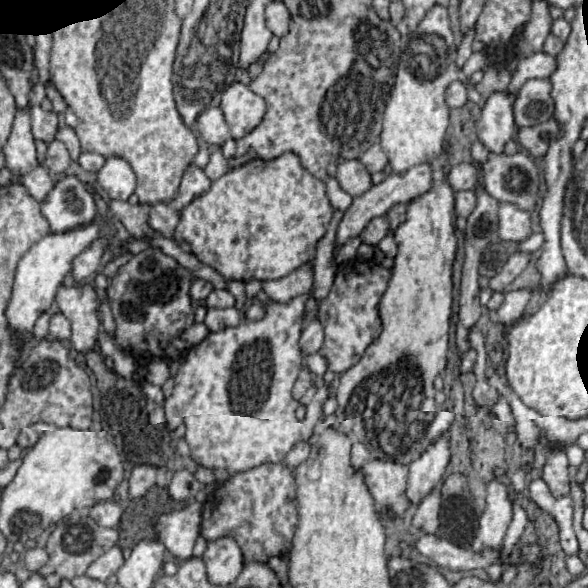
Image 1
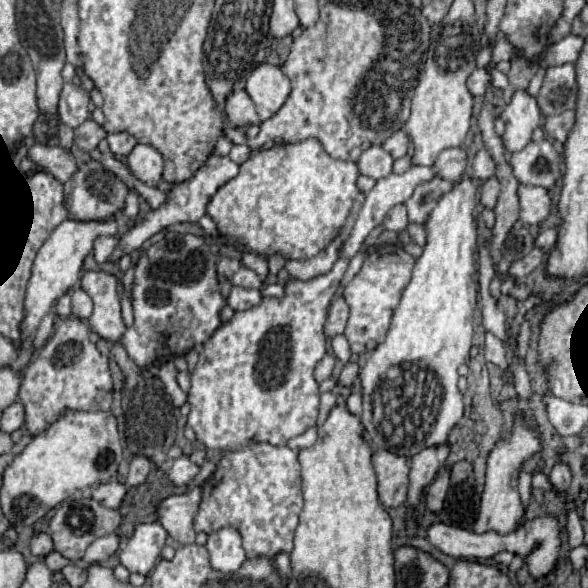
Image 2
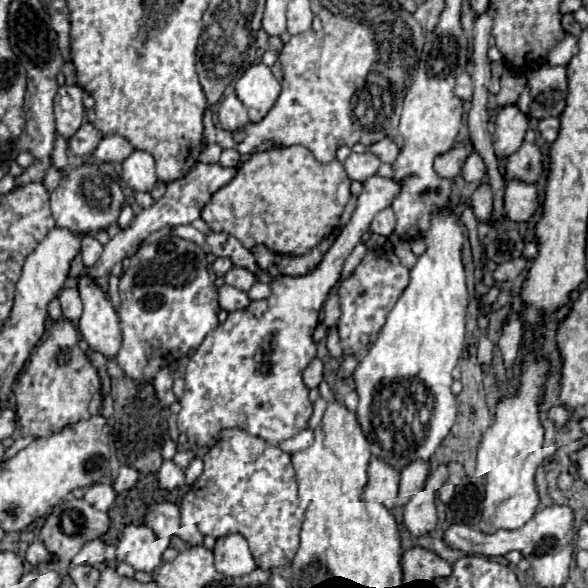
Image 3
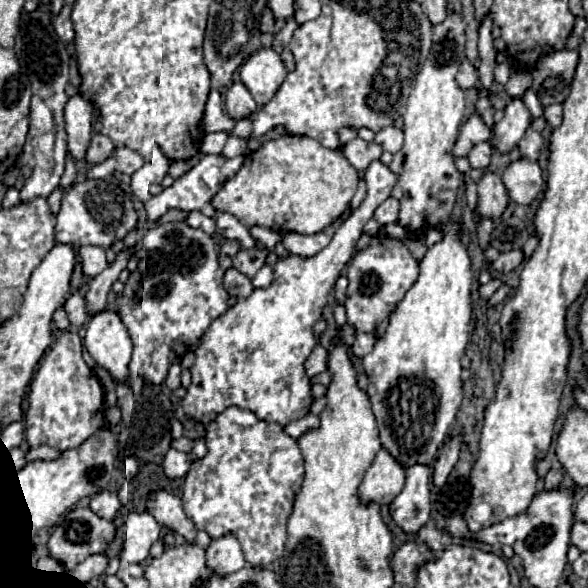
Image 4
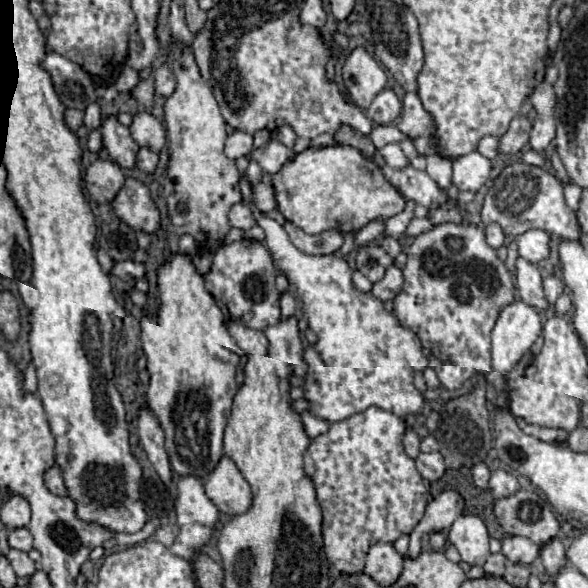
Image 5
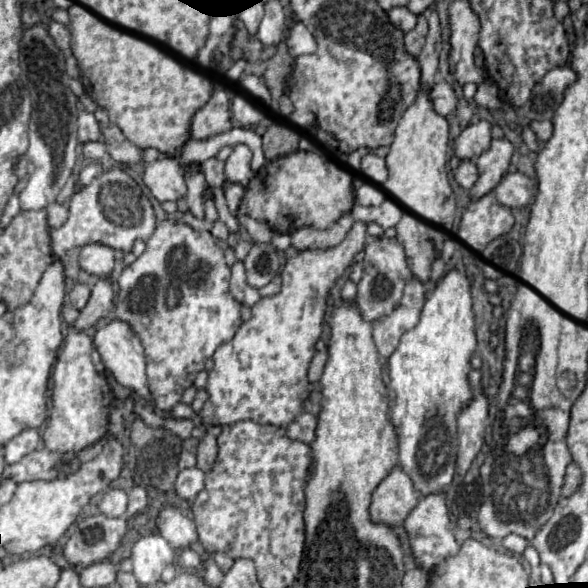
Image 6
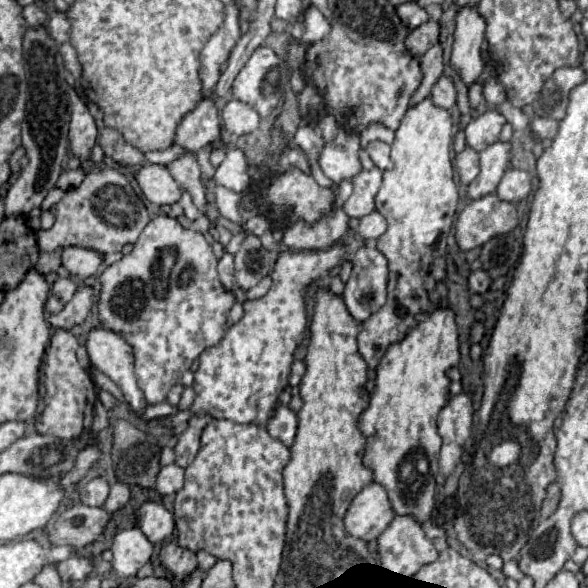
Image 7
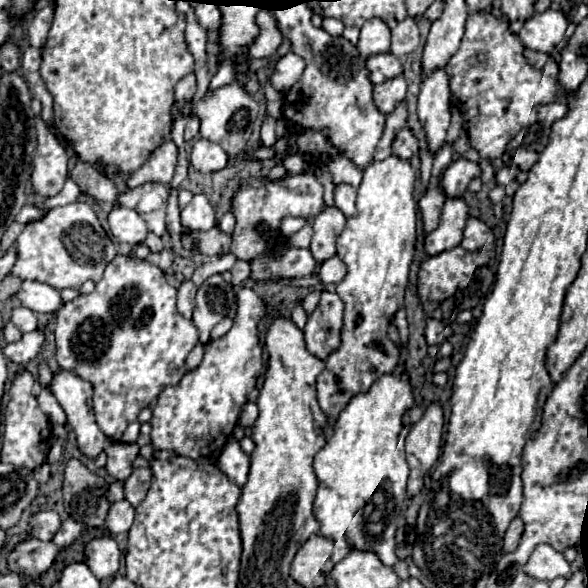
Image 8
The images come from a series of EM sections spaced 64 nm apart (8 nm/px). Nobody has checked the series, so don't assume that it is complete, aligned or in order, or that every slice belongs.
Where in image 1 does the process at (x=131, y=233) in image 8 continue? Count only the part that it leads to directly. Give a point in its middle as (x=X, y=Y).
(x=117, y=179)

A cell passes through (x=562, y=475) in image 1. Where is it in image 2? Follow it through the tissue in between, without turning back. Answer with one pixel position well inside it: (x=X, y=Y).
(x=560, y=478)

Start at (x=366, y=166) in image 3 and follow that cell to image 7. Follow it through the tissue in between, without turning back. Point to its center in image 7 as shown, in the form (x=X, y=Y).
(x=339, y=160)

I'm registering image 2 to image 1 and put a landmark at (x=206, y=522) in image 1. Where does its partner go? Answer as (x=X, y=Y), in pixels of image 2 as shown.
(x=210, y=505)

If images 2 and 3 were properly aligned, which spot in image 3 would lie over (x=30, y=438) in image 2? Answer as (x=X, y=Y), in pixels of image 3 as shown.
(x=23, y=440)

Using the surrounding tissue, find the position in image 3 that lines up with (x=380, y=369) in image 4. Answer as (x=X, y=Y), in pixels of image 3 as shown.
(x=373, y=382)

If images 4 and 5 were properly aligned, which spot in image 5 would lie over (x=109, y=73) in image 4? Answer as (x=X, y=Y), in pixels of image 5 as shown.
(x=515, y=56)

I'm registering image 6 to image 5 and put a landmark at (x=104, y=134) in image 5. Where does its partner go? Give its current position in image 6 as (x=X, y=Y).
(x=515, y=146)

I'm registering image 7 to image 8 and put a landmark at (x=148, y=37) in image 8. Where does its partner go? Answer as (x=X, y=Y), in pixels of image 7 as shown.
(x=174, y=1)

